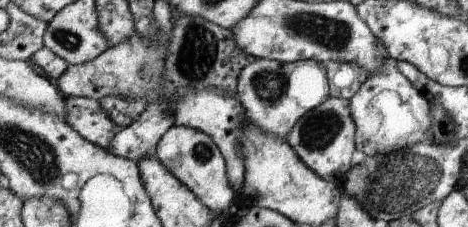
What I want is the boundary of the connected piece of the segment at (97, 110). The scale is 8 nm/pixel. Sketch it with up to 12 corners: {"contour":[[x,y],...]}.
{"contour":[[67,97],[67,121],[108,150],[123,131],[95,98]]}

